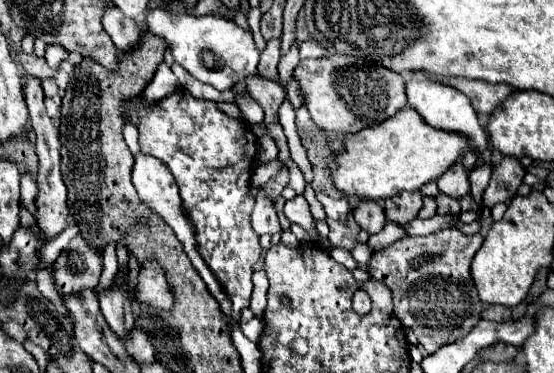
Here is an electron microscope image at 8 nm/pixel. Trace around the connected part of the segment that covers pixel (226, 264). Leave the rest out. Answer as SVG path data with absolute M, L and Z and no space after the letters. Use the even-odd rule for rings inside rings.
M177 89L169 97L161 99L155 107L143 107L141 97L135 97L131 101L125 101L123 109L125 109L125 117L137 123L139 127L141 151L163 161L173 173L181 191L183 209L195 231L197 251L203 257L203 261L209 265L209 269L213 271L215 279L221 283L223 291L227 291L227 295L231 297L231 303L233 303L231 317L239 323L241 309L249 307L249 301L251 301L253 265L259 261L259 255L261 255L259 235L253 231L249 223L249 215L255 203L255 199L249 195L251 167L257 155L255 133L241 119L229 117L227 113L223 113L215 101L197 99L187 89Z

